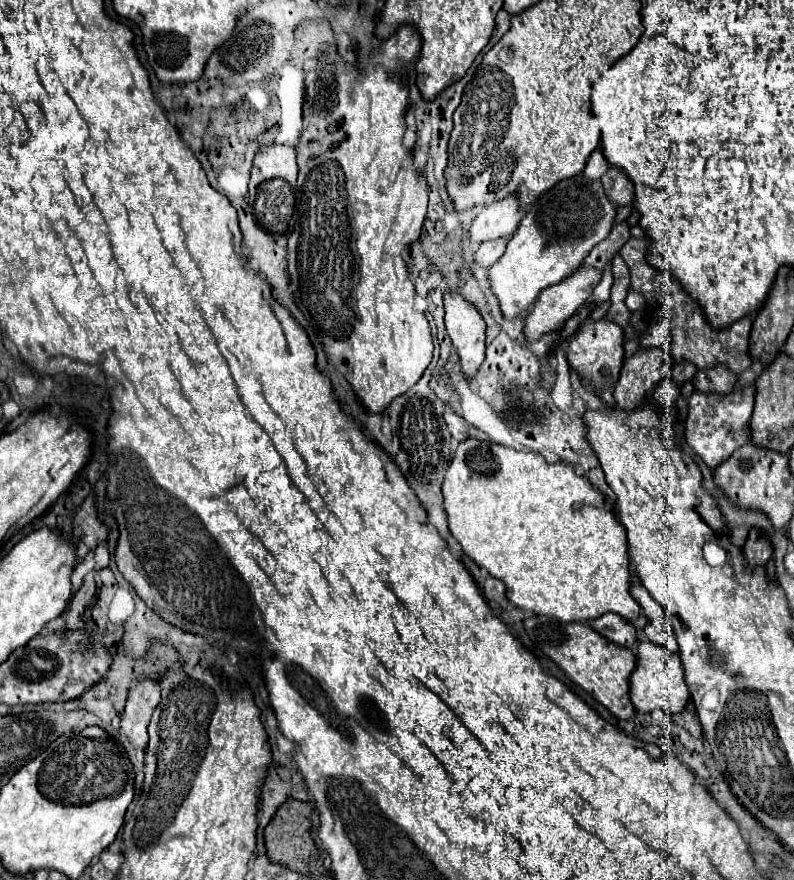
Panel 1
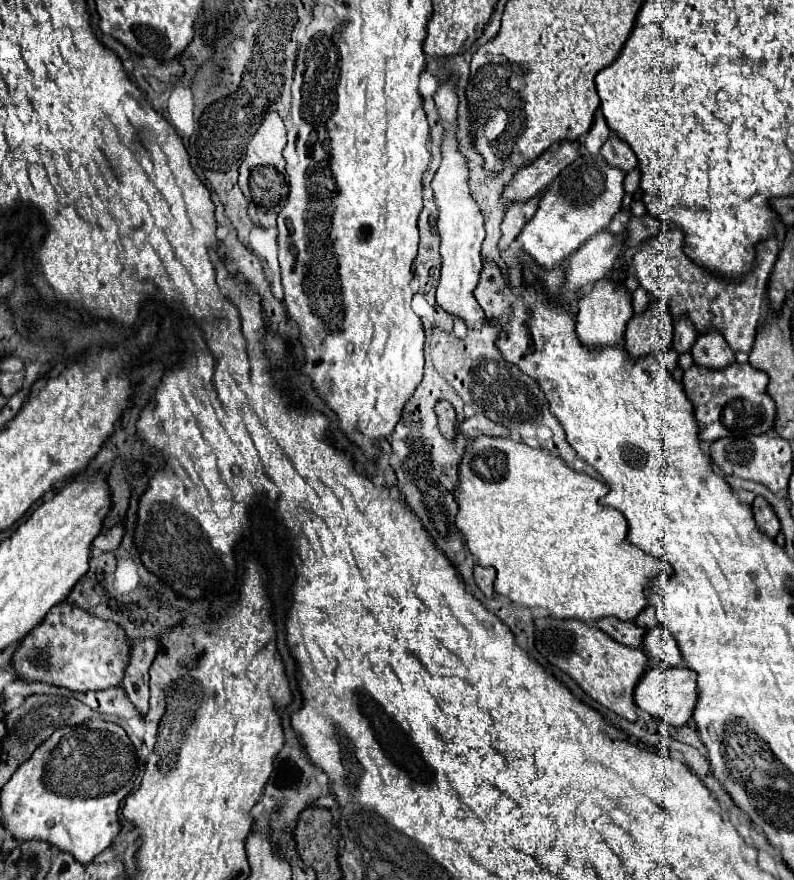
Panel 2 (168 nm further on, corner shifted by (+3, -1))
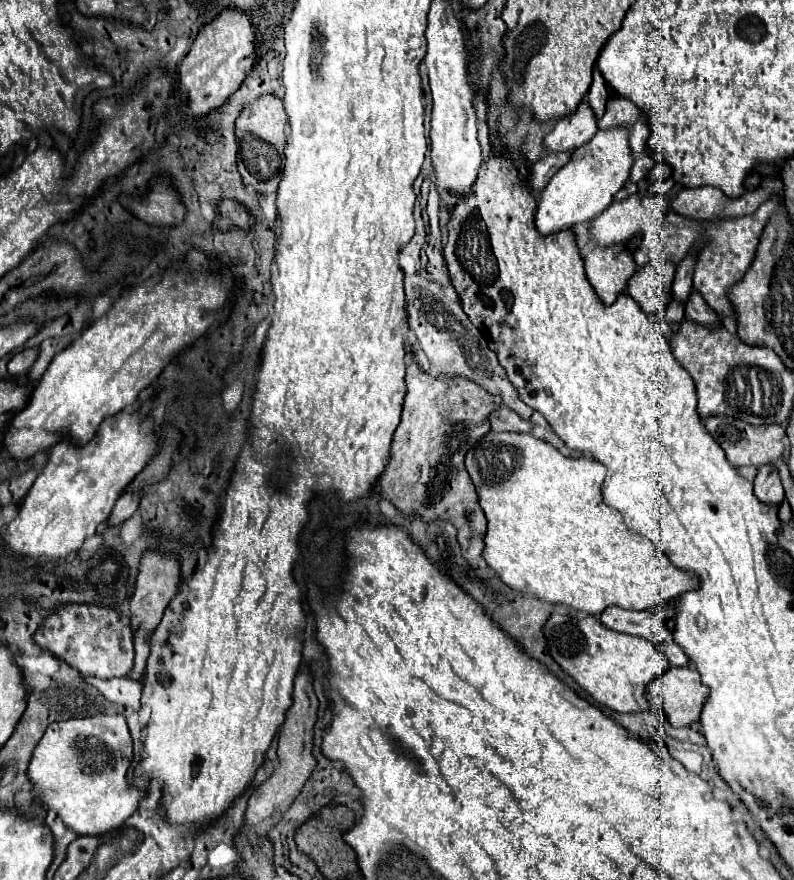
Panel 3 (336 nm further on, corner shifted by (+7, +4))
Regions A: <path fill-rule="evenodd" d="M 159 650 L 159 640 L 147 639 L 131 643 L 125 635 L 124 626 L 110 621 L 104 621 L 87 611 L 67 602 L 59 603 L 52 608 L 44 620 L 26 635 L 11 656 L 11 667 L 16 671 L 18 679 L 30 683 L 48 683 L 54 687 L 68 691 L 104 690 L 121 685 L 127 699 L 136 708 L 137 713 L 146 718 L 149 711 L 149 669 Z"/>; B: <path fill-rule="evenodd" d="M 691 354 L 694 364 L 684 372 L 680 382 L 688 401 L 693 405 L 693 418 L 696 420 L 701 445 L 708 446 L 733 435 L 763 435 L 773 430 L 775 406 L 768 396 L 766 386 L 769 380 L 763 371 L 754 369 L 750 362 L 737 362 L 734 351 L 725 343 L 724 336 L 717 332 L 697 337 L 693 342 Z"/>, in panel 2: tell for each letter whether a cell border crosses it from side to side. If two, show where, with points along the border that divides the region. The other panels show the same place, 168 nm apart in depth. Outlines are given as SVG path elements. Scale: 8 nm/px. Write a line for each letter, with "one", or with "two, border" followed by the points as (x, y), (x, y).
A: two, border (132, 643), (125, 664), (119, 684)
B: two, border (736, 362), (734, 361), (721, 369), (711, 369), (694, 364)

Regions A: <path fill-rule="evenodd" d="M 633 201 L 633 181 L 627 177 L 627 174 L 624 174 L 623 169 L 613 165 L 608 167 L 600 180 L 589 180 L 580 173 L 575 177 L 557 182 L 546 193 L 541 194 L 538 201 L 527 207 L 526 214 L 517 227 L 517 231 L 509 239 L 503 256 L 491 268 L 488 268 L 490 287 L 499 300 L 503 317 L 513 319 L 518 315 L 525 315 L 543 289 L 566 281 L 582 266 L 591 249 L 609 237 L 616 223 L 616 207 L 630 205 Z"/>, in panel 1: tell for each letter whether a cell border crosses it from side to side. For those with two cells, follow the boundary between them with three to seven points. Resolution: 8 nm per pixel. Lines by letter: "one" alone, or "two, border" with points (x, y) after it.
A: two, border (600, 179), (606, 195), (616, 206)

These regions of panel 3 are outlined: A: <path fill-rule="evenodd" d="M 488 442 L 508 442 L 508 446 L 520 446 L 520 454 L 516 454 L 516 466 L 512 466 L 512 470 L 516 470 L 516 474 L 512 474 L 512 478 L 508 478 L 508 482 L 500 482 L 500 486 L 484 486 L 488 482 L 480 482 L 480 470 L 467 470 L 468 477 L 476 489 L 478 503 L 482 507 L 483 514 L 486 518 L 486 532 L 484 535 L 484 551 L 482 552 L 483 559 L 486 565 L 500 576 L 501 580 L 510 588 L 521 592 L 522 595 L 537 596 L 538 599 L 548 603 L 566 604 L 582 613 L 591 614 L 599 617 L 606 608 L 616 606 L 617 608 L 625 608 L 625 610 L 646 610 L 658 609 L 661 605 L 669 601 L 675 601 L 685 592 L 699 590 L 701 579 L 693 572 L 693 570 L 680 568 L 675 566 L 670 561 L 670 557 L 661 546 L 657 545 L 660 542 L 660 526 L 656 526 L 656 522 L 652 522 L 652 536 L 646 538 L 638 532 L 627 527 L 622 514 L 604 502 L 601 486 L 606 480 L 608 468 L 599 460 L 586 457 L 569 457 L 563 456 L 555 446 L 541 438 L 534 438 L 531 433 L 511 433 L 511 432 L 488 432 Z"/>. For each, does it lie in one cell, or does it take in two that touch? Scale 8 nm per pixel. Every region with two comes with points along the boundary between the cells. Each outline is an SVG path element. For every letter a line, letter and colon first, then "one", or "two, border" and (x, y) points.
A: one

